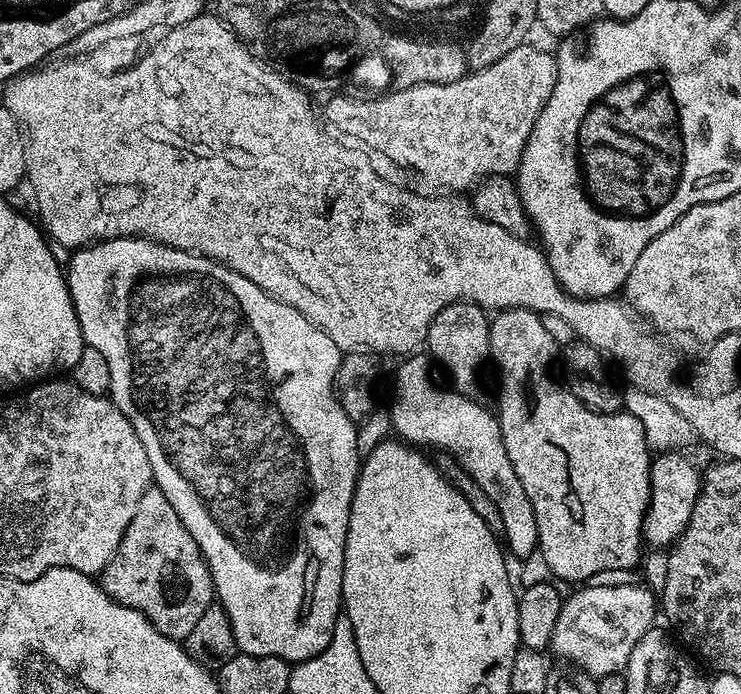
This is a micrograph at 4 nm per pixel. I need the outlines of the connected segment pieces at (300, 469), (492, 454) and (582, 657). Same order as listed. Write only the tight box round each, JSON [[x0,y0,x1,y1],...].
[[66,236,362,662],[392,354,540,556],[550,583,658,677]]

